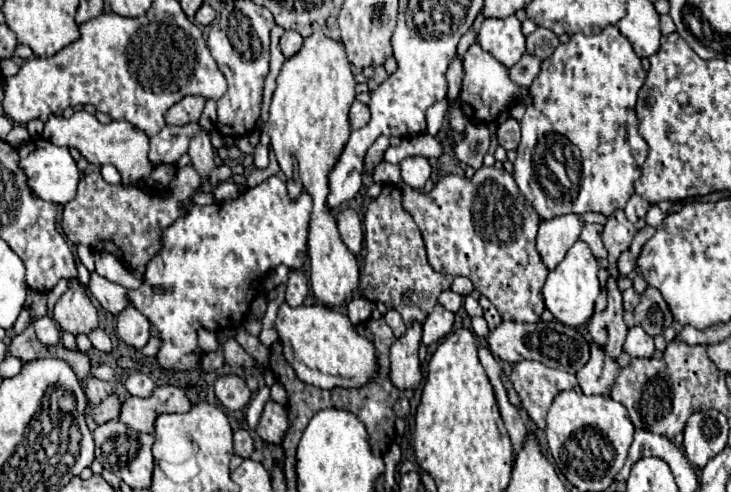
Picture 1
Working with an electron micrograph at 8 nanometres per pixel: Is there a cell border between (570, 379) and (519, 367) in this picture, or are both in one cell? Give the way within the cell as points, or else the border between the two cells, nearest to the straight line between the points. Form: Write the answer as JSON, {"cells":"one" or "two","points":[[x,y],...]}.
{"cells":"one","points":[[545,372]]}

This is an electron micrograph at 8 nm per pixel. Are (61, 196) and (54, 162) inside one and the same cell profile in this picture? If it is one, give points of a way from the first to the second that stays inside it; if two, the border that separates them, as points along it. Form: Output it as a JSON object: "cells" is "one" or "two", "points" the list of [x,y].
{"cells":"one","points":[[63,179]]}

